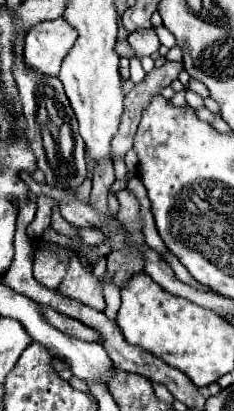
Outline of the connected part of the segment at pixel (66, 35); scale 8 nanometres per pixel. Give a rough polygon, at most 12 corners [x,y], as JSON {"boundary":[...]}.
{"boundary":[[63,17],[25,35],[23,61],[57,77],[77,31]]}

